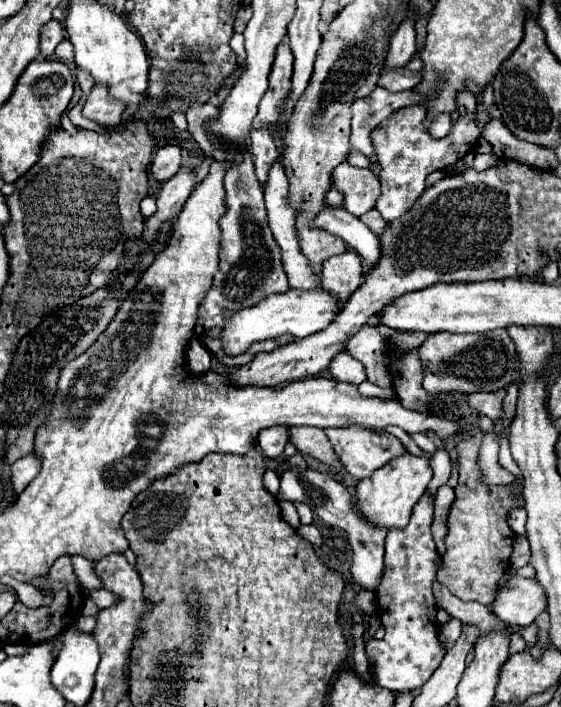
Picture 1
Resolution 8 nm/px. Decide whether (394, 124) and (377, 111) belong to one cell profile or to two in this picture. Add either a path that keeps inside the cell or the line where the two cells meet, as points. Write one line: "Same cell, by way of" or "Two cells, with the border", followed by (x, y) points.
Two cells, with the border (373, 143), (371, 135), (375, 127), (379, 126), (379, 123), (382, 123), (389, 115), (394, 114), (395, 111), (403, 109), (403, 107), (415, 106)

